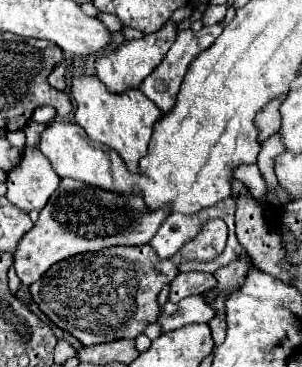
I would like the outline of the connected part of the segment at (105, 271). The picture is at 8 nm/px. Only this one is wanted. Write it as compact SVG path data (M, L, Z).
M208 219L196 239L187 242L170 259L158 259L156 251L150 245L142 247L106 247L96 253L82 253L76 257L70 257L62 263L56 263L38 279L38 283L30 285L32 299L40 307L40 311L60 329L74 335L82 345L98 345L98 343L110 343L118 339L134 339L142 333L142 329L150 323L156 323L158 315L162 313L162 307L158 305L158 293L162 285L168 285L176 275L176 265L184 261L186 257L192 257L192 261L210 261L214 259L226 245L226 223L222 219Z

